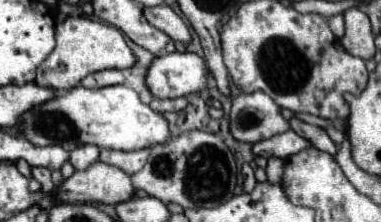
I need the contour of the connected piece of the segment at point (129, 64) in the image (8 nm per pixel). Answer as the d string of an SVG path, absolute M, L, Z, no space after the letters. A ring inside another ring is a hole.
M68 17L65 22L57 24L55 38L57 38L55 50L41 62L41 66L37 70L35 82L39 82L39 86L51 86L51 88L63 92L63 90L71 90L71 88L79 86L79 82L87 74L111 70L111 68L127 70L127 68L133 68L137 62L123 32L111 24L96 20L94 17ZM59 62L63 62L67 66L67 70L63 65L61 66L62 70L59 70Z

